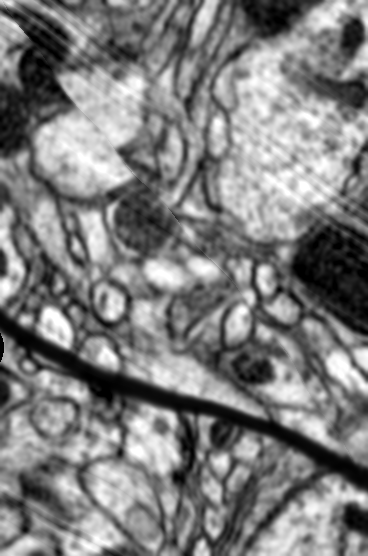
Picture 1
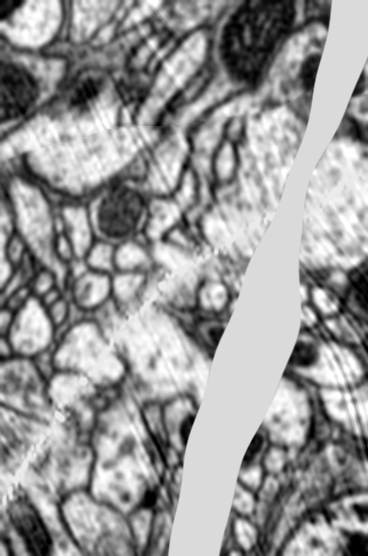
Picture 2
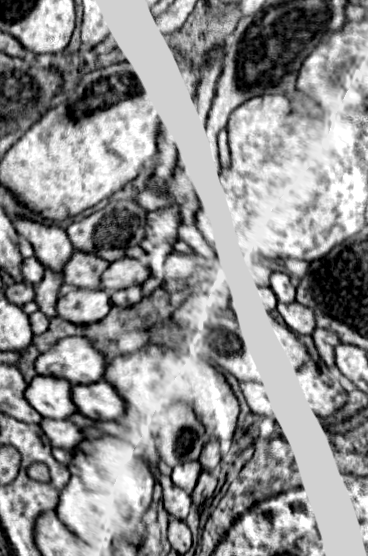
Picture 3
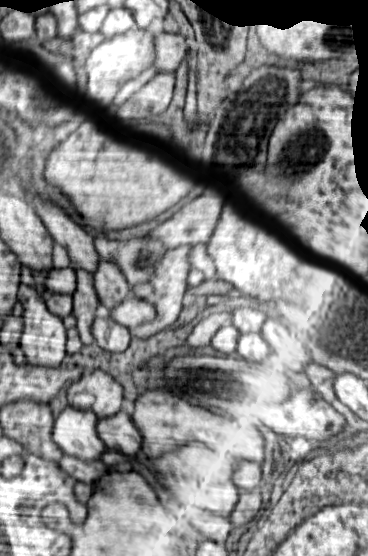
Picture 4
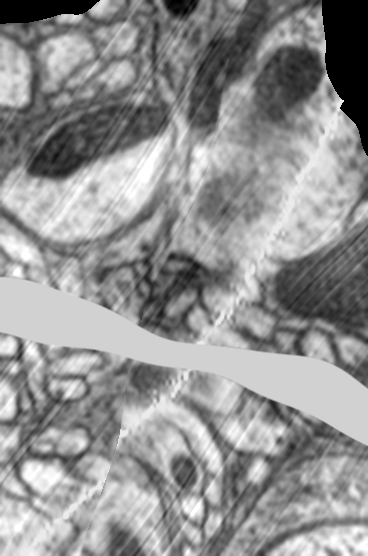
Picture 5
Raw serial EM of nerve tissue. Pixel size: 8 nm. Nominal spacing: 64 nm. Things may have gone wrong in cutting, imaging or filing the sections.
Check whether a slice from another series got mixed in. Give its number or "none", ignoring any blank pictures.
none

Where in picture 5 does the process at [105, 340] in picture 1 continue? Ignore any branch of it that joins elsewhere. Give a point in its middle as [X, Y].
[73, 441]

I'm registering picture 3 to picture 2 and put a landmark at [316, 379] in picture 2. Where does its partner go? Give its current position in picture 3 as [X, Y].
[247, 375]

